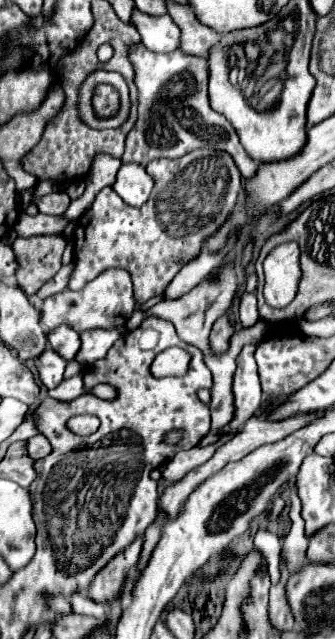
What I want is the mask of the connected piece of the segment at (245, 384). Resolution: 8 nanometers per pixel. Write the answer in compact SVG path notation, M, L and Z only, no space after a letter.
M248 344L238 355L236 363L236 373L234 373L234 421L230 423L230 429L246 423L254 413L256 407L260 407L262 401L262 391L260 391L260 377L258 377L258 367L254 361L254 344Z

